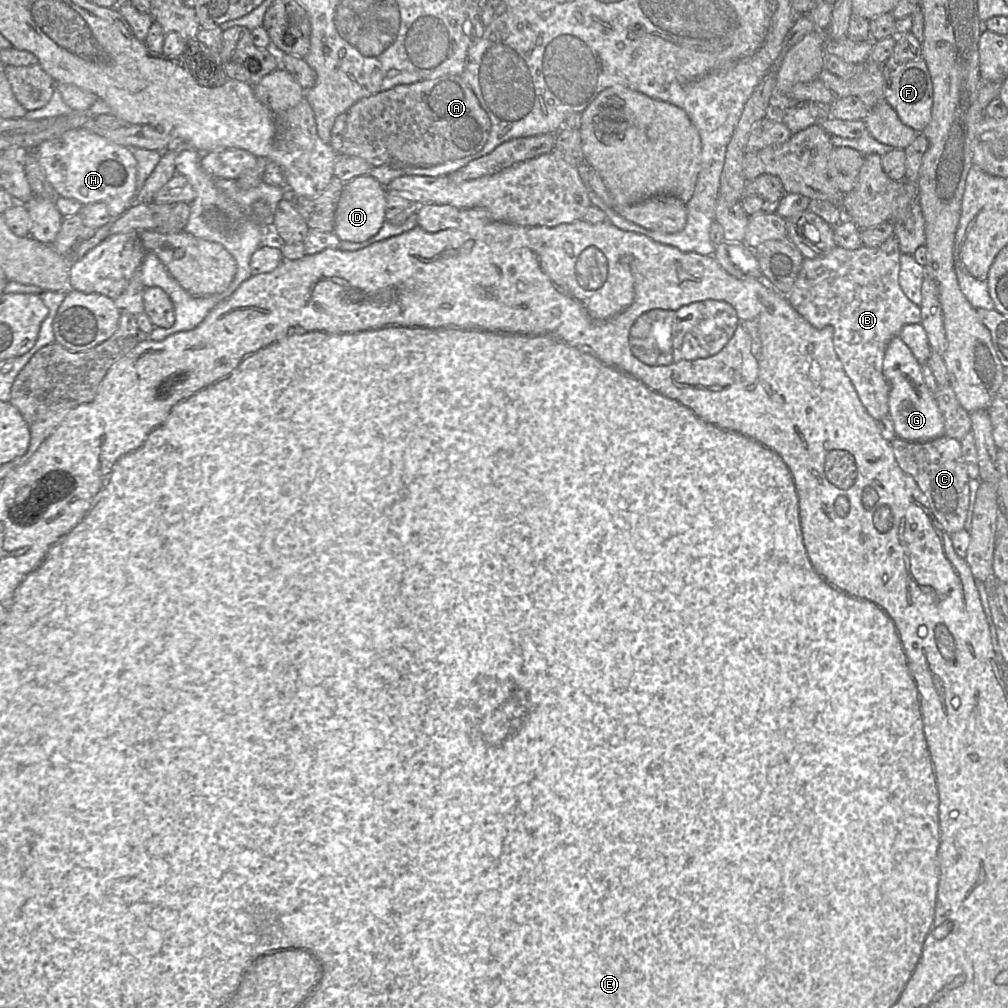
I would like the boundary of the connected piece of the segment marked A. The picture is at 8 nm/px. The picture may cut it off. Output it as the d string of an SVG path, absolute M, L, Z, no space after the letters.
M455 75L395 86L358 100L346 113L346 129L338 154L360 157L372 166L406 163L415 167L430 167L461 159L482 150L491 128L491 121L473 90Z

